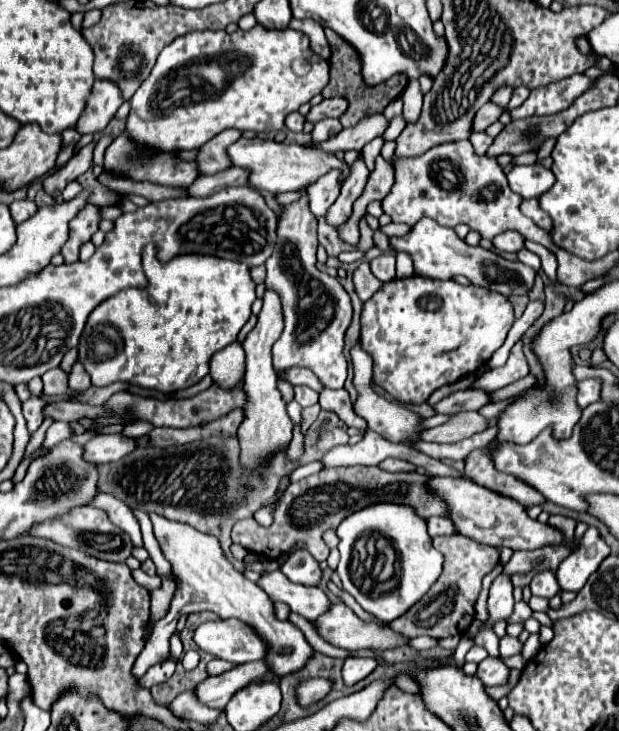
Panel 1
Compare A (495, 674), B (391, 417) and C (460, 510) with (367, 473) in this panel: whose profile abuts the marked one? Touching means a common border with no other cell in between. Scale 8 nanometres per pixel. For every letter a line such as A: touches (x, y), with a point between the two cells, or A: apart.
A: apart
B: apart
C: touches (437, 495)

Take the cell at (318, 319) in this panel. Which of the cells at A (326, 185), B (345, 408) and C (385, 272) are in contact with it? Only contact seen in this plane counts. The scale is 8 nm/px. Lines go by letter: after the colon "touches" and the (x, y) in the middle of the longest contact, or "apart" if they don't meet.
A: touches (308, 205)
B: touches (333, 388)
C: apart

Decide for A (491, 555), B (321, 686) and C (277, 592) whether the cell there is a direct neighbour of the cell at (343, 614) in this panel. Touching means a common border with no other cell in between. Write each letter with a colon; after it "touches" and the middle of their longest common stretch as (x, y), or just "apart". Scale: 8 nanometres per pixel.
A: touches (398, 632)
B: apart
C: touches (323, 613)

